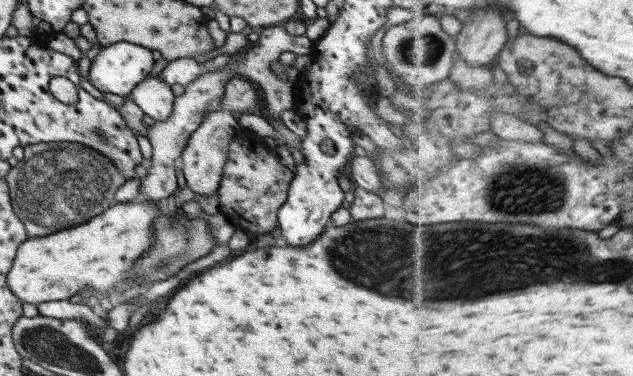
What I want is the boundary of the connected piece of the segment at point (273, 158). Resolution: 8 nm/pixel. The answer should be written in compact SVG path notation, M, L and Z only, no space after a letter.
M241 128L228 142L229 155L218 187L220 213L238 229L256 234L271 233L278 225L278 211L285 203L293 180L292 173L281 164L276 149L270 149L264 139Z

